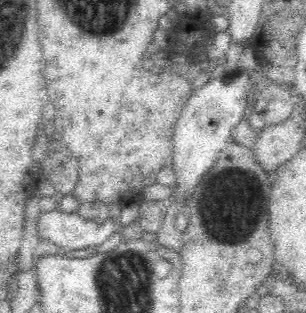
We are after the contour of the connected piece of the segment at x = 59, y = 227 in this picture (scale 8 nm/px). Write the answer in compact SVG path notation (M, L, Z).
M54 209L53 213L44 214L40 223L41 239L50 239L60 251L96 248L124 229L121 215L109 215L104 221L83 219L80 215L63 213Z

